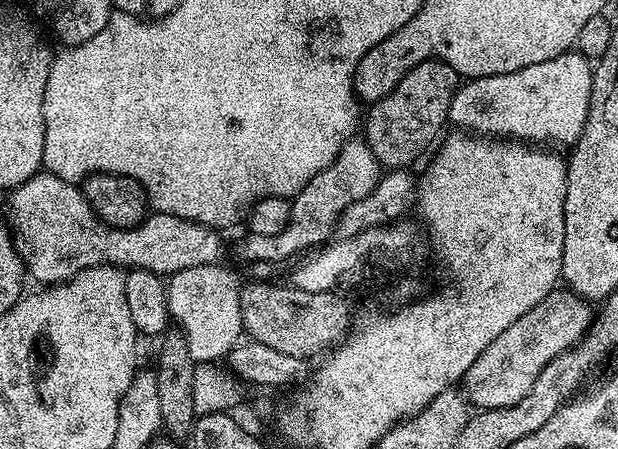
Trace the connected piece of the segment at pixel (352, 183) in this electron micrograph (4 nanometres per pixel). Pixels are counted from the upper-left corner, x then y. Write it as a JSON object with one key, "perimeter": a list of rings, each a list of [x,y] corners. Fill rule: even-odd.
{"perimeter":[[[359,138],[348,140],[335,161],[318,172],[293,198],[289,226],[285,226],[281,234],[244,234],[235,248],[236,254],[255,264],[275,264],[278,260],[287,260],[295,255],[298,257],[308,250],[318,249],[332,239],[341,214],[345,214],[353,202],[361,202],[361,198],[365,198],[377,187],[380,179],[381,165],[370,146]]]}

